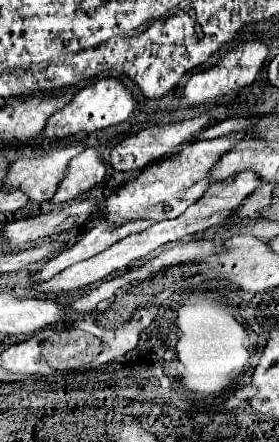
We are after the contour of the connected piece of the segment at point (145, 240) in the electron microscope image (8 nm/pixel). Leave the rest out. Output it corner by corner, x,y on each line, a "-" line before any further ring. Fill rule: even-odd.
245,170
245,172
239,172
237,176
231,176
229,180
223,180
223,182
213,182
209,186
209,190
201,196
201,200
197,200
193,206
189,206
181,216
177,218
171,218
171,220
161,220
161,222
155,222
151,228
143,230
143,232
137,232
137,234
129,234
127,238
119,240
117,244
113,244
111,248
107,248
105,252
99,252
97,256
89,258
89,260
83,260
83,262
77,262
69,268
65,268
61,274
57,274
55,278
43,282
39,286
41,292
63,292
63,290
79,290
83,286
89,286
93,282
101,282
105,280
107,276
111,276
113,272
121,270
121,268
129,268
129,264
133,264
133,260
137,258
143,258
143,256
149,256
149,252
161,248
163,244
167,242
173,242
173,240
183,240
183,238
189,238
189,236
195,236
195,232
203,232
211,226
217,226
225,220
229,220
229,216
233,216
233,212
243,204
245,198
249,198
261,184
261,178
251,172
251,170

